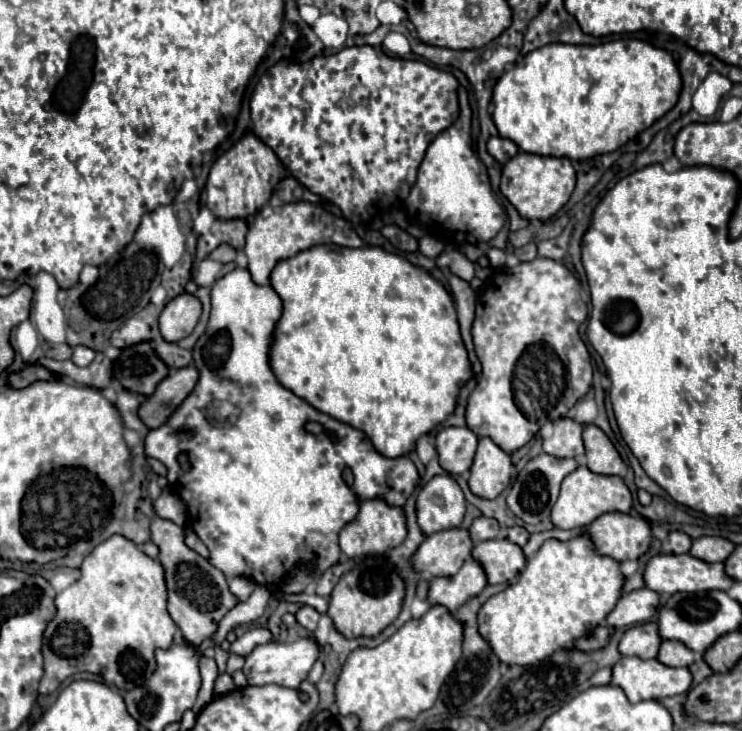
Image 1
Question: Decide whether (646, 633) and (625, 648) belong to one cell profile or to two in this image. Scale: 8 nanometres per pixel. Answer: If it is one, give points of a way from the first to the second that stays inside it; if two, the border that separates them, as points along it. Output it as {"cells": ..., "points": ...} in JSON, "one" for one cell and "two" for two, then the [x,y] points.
{"cells":"one","points":[[637,644]]}

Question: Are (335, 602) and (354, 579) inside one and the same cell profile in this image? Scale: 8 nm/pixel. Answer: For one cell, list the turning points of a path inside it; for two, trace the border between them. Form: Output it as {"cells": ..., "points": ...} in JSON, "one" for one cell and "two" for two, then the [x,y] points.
{"cells":"one","points":[[341,588]]}

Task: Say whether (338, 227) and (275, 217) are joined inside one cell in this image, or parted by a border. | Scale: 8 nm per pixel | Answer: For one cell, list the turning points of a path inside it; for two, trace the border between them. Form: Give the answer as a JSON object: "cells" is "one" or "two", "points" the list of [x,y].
{"cells":"one","points":[[286,228]]}

